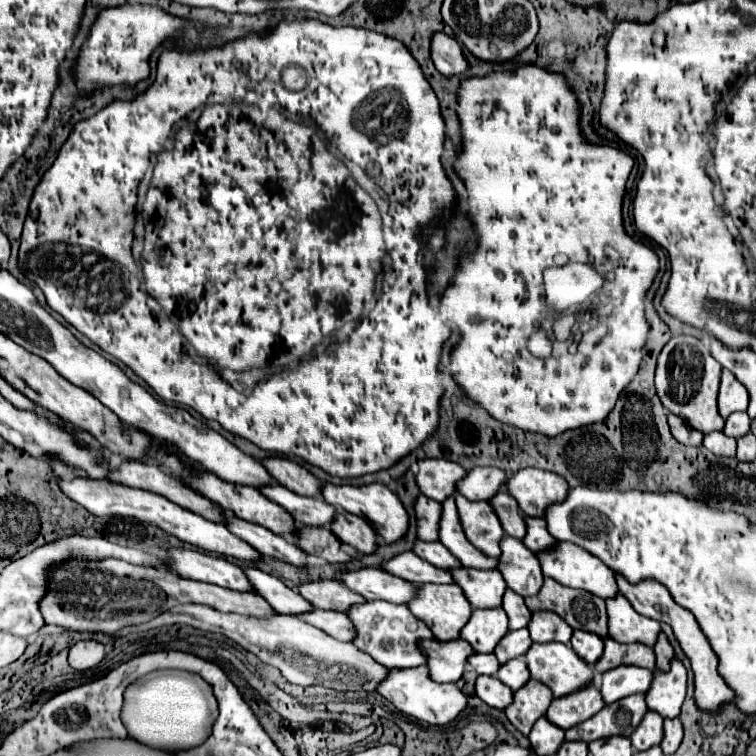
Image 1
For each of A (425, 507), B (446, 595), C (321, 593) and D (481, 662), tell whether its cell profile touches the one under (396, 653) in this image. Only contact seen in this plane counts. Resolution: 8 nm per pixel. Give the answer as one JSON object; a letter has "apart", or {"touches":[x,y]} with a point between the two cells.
{"A":"apart","B":{"touches":[422,621]},"C":{"touches":[355,605]},"D":"apart"}

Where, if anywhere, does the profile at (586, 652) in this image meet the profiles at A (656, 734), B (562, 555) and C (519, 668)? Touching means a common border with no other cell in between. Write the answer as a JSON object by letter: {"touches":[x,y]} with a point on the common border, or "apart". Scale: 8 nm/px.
{"A":"apart","B":"apart","C":"apart"}

